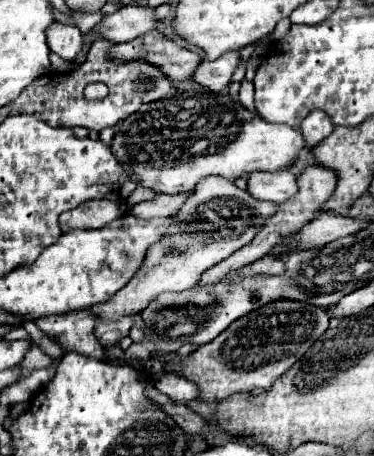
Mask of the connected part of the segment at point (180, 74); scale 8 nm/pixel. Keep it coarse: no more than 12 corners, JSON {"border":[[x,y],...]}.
{"border":[[152,31],[112,47],[112,59],[144,59],[186,81],[202,57]]}

